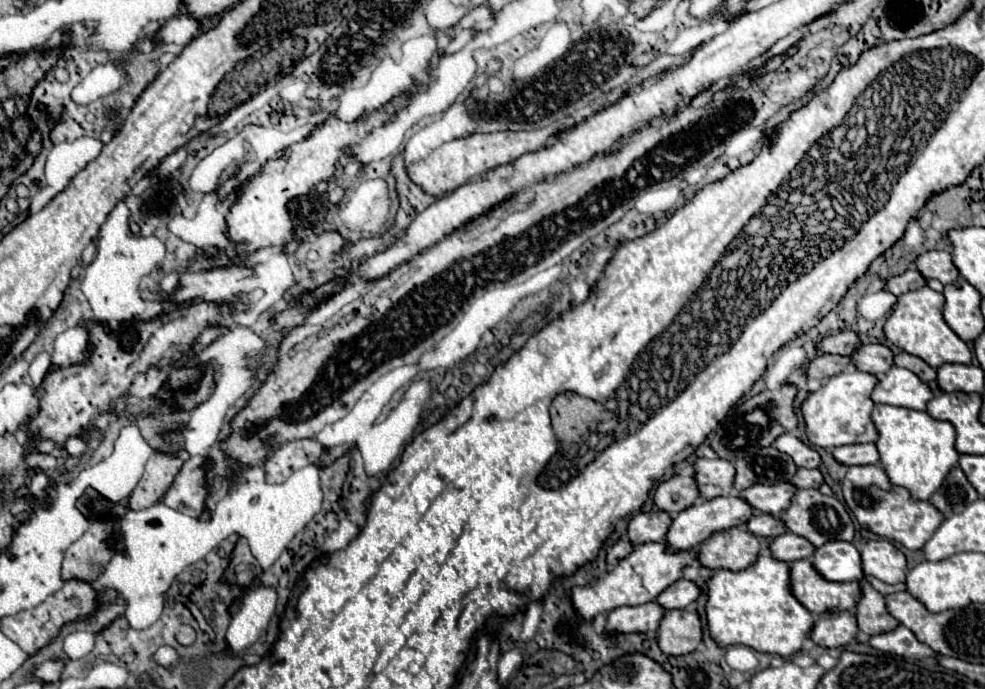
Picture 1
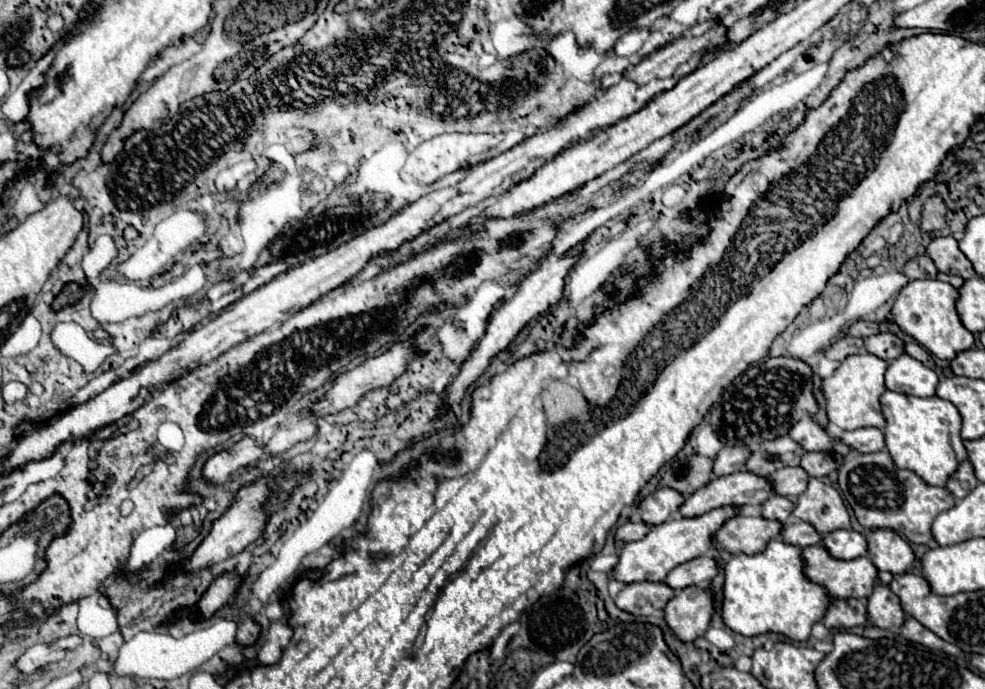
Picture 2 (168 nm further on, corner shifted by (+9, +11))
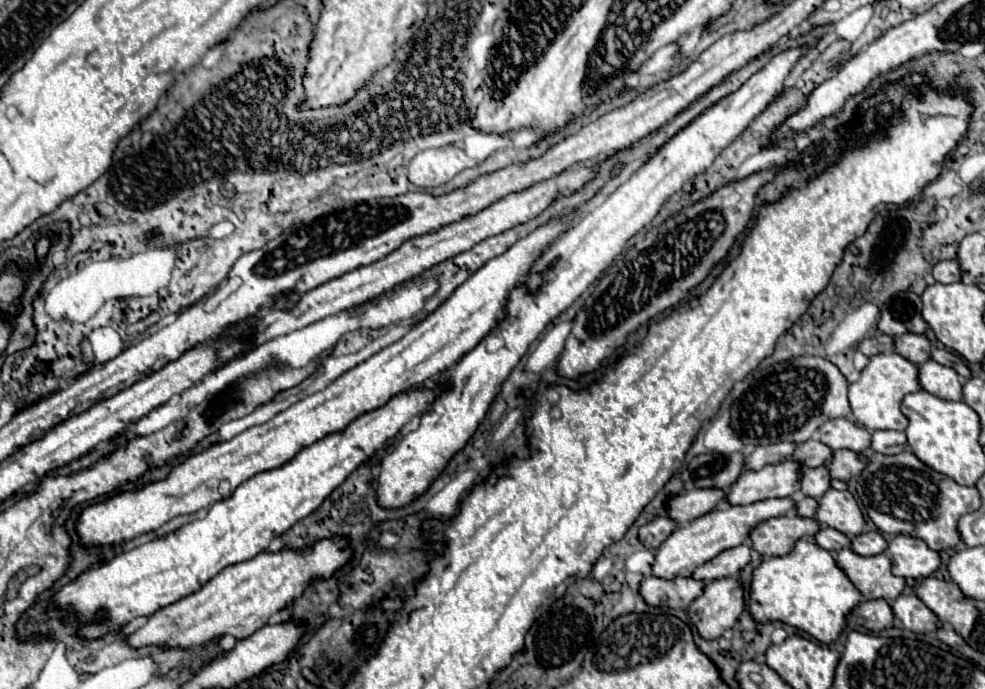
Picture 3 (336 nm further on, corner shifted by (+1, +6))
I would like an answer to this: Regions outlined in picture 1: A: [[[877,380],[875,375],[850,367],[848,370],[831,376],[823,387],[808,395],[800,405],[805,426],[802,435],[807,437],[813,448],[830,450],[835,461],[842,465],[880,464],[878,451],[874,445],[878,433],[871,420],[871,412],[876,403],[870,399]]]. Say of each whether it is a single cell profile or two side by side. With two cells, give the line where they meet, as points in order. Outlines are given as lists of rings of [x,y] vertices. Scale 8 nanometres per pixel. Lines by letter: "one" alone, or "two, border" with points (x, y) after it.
A: two, border (873, 443), (842, 444), (834, 446), (830, 450)

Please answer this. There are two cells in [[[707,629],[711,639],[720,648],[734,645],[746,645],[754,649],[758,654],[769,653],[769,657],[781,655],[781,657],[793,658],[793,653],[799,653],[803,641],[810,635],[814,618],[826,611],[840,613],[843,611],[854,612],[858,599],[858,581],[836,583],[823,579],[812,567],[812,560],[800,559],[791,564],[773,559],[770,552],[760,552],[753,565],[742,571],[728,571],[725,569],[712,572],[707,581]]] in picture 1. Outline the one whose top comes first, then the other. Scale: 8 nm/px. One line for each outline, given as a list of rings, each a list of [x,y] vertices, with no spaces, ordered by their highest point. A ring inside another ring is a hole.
[[[766,550],[760,552],[753,565],[742,571],[720,569],[712,572],[707,581],[706,593],[707,629],[711,639],[720,648],[746,645],[758,654],[763,651],[763,653],[769,653],[771,658],[774,655],[781,655],[781,657],[791,659],[793,653],[799,655],[803,641],[810,635],[811,628],[813,628],[814,615],[805,609],[790,591],[789,564],[773,559],[770,552]]]
[[[800,559],[789,564],[790,591],[814,617],[826,611],[854,612],[858,599],[858,581],[836,583],[823,579],[812,567],[812,560]]]

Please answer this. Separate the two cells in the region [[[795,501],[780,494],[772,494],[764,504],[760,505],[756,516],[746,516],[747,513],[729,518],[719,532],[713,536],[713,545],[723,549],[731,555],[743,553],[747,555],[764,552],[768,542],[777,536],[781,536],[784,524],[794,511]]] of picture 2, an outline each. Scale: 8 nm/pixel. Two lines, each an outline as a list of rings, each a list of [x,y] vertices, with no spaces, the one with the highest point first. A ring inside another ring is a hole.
[[[772,494],[764,504],[760,505],[759,514],[769,520],[787,523],[788,518],[794,511],[795,501],[780,494]]]
[[[744,513],[729,518],[713,536],[713,545],[731,555],[751,555],[764,552],[770,540],[781,536],[784,523],[769,520],[759,513],[756,513],[756,516],[746,515],[747,513]]]

